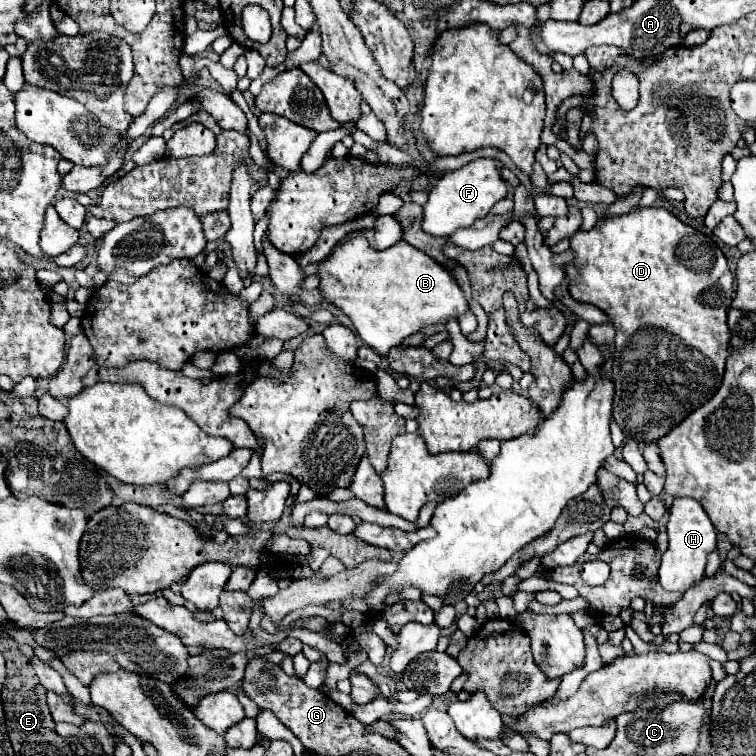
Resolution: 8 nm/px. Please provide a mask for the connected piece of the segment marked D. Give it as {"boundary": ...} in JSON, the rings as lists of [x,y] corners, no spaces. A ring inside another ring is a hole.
{"boundary":[[[634,207],[626,215],[604,213],[602,217],[598,217],[598,223],[594,229],[590,229],[590,231],[580,229],[570,237],[570,249],[574,251],[574,259],[570,263],[566,263],[566,277],[570,279],[570,285],[568,285],[570,295],[576,301],[594,303],[596,307],[606,311],[616,329],[616,351],[614,351],[614,369],[612,369],[614,371],[614,385],[616,385],[614,409],[612,409],[614,419],[618,421],[618,425],[622,427],[626,437],[632,437],[638,441],[638,435],[642,435],[642,431],[650,431],[650,435],[658,435],[658,439],[660,439],[662,435],[666,435],[666,431],[670,431],[670,427],[680,423],[690,411],[694,411],[696,407],[706,403],[714,395],[714,391],[718,391],[718,387],[722,383],[724,361],[728,357],[728,347],[730,347],[726,313],[728,313],[732,297],[734,297],[734,285],[732,285],[734,277],[728,269],[726,257],[708,235],[696,231],[692,225],[682,223],[676,215],[672,215],[664,207]]]}

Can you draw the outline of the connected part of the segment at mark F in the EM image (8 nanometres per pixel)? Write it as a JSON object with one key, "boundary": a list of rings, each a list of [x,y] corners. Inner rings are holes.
{"boundary":[[[474,159],[468,165],[448,171],[438,179],[438,183],[430,189],[428,201],[424,205],[424,217],[422,217],[422,229],[436,237],[446,237],[454,233],[458,227],[470,227],[476,219],[482,219],[488,215],[492,205],[506,197],[508,189],[498,173],[500,161],[496,159]]]}

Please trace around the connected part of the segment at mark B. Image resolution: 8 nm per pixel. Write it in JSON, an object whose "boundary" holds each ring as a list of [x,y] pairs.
{"boundary":[[[356,235],[346,243],[340,243],[330,253],[330,257],[320,263],[318,277],[322,295],[350,317],[362,343],[368,345],[372,351],[376,351],[380,357],[388,357],[390,349],[398,347],[404,337],[414,335],[430,325],[446,325],[448,319],[452,317],[458,319],[460,315],[470,311],[464,291],[454,279],[454,273],[448,267],[434,261],[424,251],[408,245],[406,241],[398,241],[394,247],[386,251],[374,251],[366,241],[366,237]]]}

